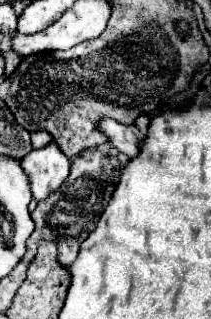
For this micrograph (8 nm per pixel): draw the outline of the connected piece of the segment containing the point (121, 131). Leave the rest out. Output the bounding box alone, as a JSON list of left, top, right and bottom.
[97,118,143,158]

